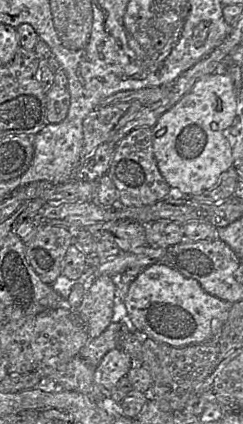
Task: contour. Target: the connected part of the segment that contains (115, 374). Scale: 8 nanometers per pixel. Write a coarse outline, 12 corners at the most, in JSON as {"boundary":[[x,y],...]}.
{"boundary":[[116,347],[95,368],[95,383],[110,392],[133,366]]}

